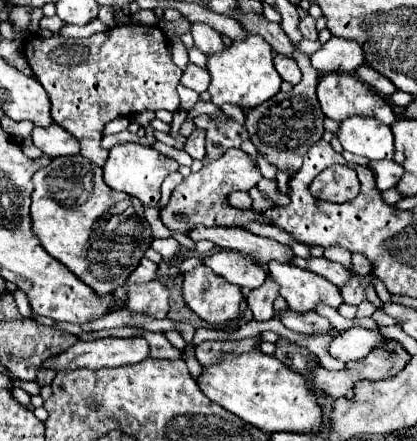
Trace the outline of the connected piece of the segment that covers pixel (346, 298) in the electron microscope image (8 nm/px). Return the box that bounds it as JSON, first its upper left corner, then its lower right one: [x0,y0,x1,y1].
[341,272,381,308]

